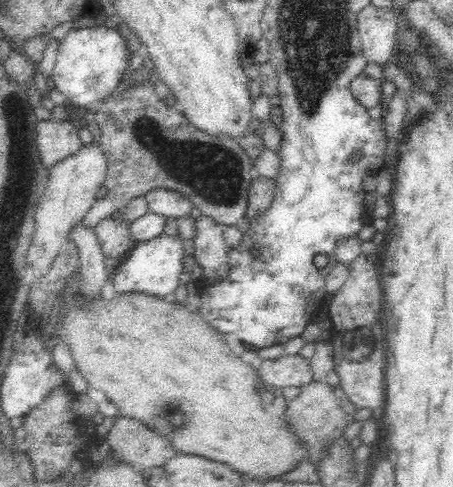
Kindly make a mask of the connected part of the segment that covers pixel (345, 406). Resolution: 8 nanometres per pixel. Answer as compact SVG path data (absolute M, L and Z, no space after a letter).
M310 382L301 386L301 392L293 400L287 401L283 416L289 424L291 431L302 440L307 448L306 460L316 464L325 448L330 448L336 438L343 436L343 430L348 424L354 422L354 413L357 406L349 401L347 394L341 386L332 387L327 382Z

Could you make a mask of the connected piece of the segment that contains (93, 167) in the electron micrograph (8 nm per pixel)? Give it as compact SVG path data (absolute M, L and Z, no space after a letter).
M94 121L88 126L93 136L93 141L82 145L76 154L67 156L62 162L56 162L48 169L48 180L46 180L46 192L38 202L36 216L36 226L32 236L32 272L36 276L42 276L50 270L54 260L58 258L66 244L69 242L70 234L74 230L73 226L80 223L86 213L98 199L98 190L105 184L107 175L107 160L105 154L98 144L101 136L101 128Z

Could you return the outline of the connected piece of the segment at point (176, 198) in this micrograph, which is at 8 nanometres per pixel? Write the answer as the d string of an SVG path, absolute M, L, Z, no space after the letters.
M156 188L146 192L147 209L166 218L183 218L190 215L192 201L175 190Z

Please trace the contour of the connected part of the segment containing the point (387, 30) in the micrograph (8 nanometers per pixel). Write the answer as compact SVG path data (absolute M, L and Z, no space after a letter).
M370 3L357 14L357 27L366 60L383 66L398 46L396 14Z

